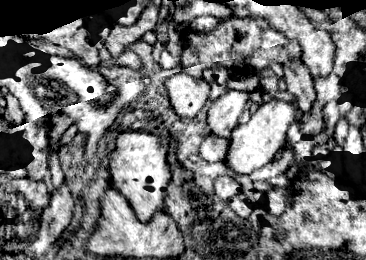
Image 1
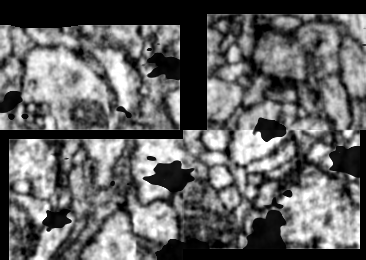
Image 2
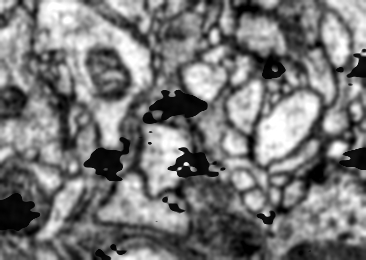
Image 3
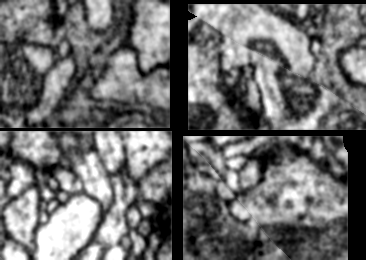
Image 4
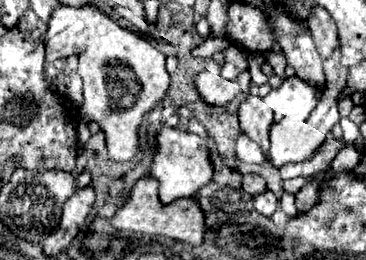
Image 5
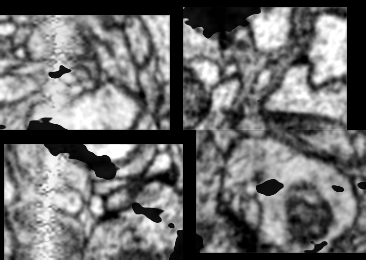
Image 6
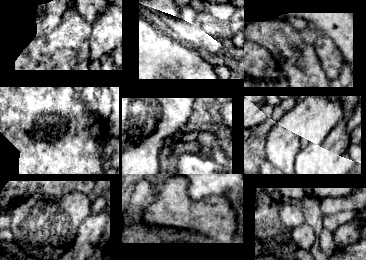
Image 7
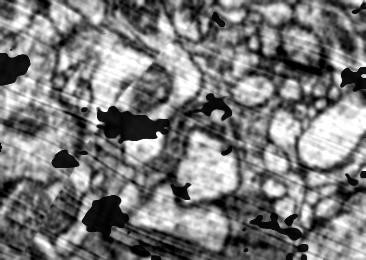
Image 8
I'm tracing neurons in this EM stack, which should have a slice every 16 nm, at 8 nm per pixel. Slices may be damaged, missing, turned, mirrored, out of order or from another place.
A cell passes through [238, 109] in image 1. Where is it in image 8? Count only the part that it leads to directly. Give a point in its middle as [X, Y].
[284, 127]

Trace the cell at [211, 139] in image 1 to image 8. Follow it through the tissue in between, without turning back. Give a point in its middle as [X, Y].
[276, 160]

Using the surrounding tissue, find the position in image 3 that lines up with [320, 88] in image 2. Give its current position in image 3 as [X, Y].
[303, 63]

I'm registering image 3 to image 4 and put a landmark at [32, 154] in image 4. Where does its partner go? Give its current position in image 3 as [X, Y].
[258, 45]

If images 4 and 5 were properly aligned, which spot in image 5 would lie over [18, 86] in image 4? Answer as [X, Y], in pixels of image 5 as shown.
[38, 212]

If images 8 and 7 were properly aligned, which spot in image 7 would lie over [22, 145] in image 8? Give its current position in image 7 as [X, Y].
[45, 158]

